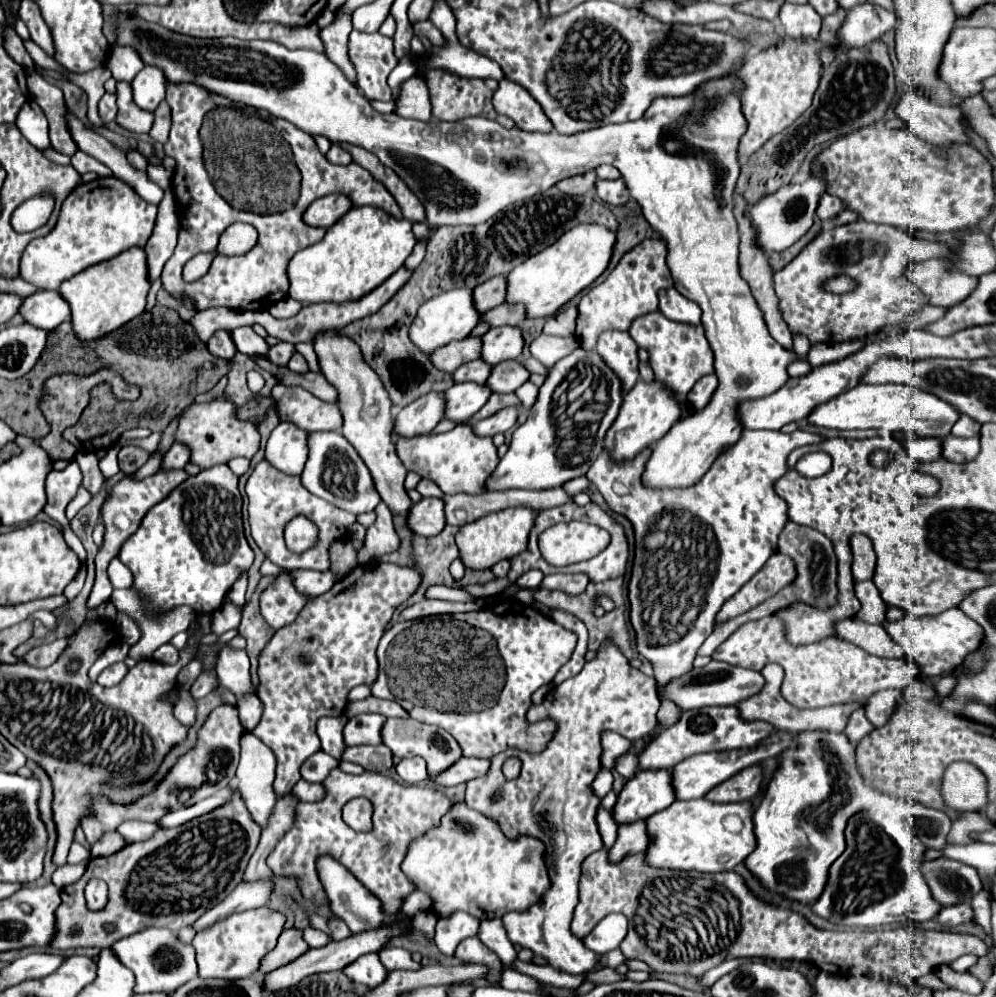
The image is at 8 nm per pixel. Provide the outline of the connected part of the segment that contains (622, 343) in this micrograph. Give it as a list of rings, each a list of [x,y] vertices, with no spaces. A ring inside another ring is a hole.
[[[605,331],[599,337],[597,353],[605,359],[605,365],[621,379],[621,391],[627,393],[639,379],[639,359],[637,359],[637,343],[631,339],[629,333],[623,331]]]

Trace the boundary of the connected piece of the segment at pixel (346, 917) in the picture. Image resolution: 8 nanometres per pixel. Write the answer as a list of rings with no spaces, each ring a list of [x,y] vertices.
[[[321,857],[319,863],[317,863],[317,869],[319,869],[319,877],[321,877],[321,883],[327,891],[327,897],[331,901],[331,911],[343,919],[349,927],[351,933],[361,933],[361,931],[369,931],[373,927],[379,927],[379,925],[387,925],[387,923],[395,923],[399,917],[397,915],[383,915],[381,911],[381,903],[377,899],[373,899],[373,895],[357,881],[353,879],[353,875],[341,865],[337,863],[335,859],[331,857]]]

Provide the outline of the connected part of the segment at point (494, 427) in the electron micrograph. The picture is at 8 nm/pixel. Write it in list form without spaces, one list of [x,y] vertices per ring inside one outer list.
[[[505,407],[499,413],[483,419],[483,421],[477,421],[473,425],[473,431],[483,437],[493,437],[495,433],[505,433],[507,429],[511,429],[517,423],[517,417],[519,417],[517,407]]]

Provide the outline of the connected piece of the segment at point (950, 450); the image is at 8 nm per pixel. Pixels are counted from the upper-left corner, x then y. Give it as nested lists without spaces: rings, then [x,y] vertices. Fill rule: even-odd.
[[[947,435],[943,437],[943,451],[941,457],[953,463],[963,463],[963,461],[971,461],[973,457],[977,457],[979,453],[979,437],[955,437],[955,435]]]

